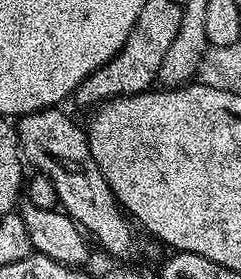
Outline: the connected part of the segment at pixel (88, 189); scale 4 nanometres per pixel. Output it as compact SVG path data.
M60 107L45 108L16 121L17 143L21 145L22 157L28 163L30 160L36 171L55 182L57 203L77 223L78 228L88 233L95 244L97 239L98 246L117 259L114 261L128 261L132 257L129 255L137 248L137 240L133 237L134 225L117 203L111 186L107 186L107 178L103 178L103 170L99 170L99 165L91 156L86 129L82 125L80 128L61 111Z

